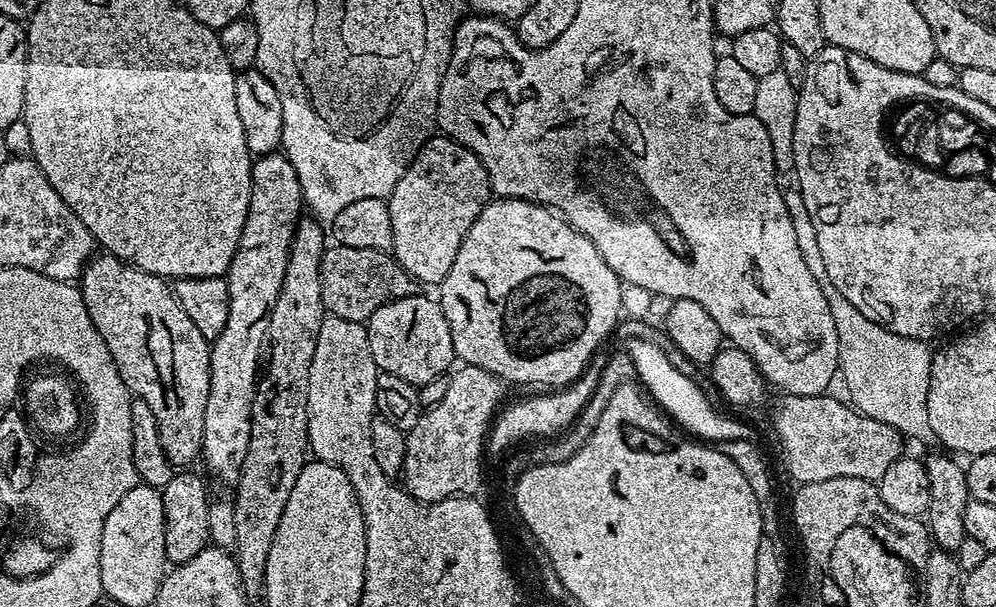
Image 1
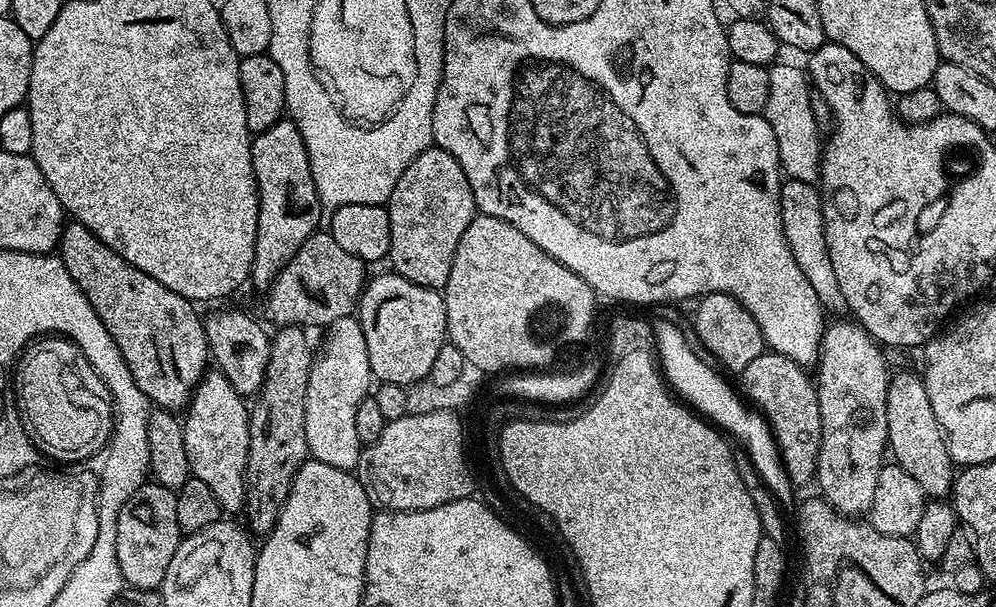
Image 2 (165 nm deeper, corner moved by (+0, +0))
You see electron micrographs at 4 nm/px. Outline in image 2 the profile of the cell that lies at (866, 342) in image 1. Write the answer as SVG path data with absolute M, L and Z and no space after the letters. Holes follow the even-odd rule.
M785 179L780 185L780 205L782 206L782 228L786 242L794 254L794 262L802 266L802 274L814 286L820 303L825 309L844 312L846 305L842 290L838 290L838 278L834 278L834 266L830 266L830 250L826 246L824 229L824 202L816 184L807 184L801 180Z

